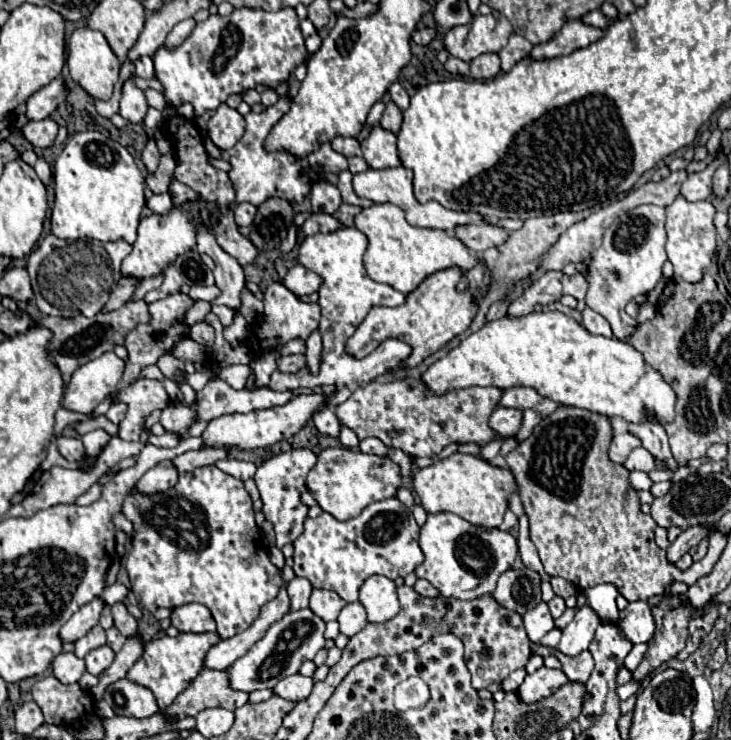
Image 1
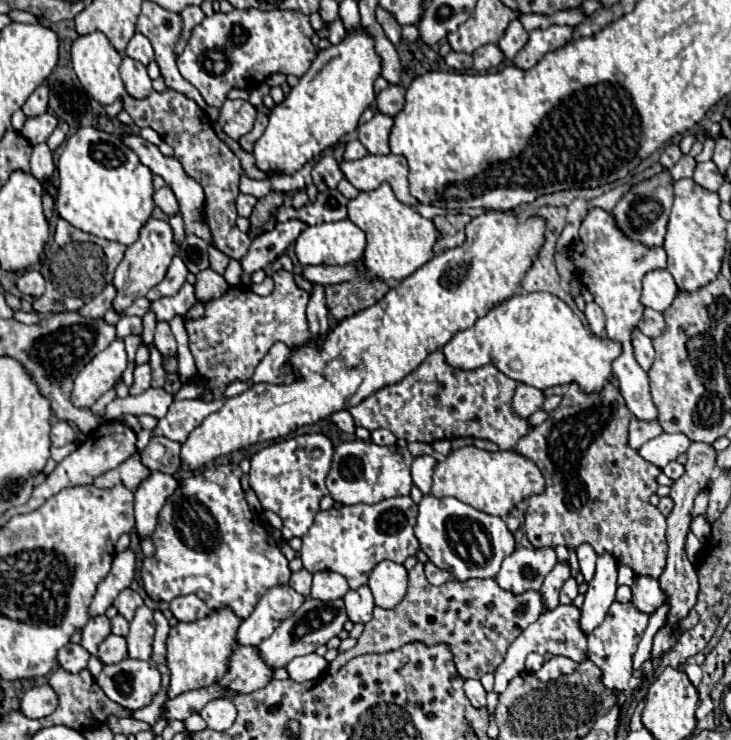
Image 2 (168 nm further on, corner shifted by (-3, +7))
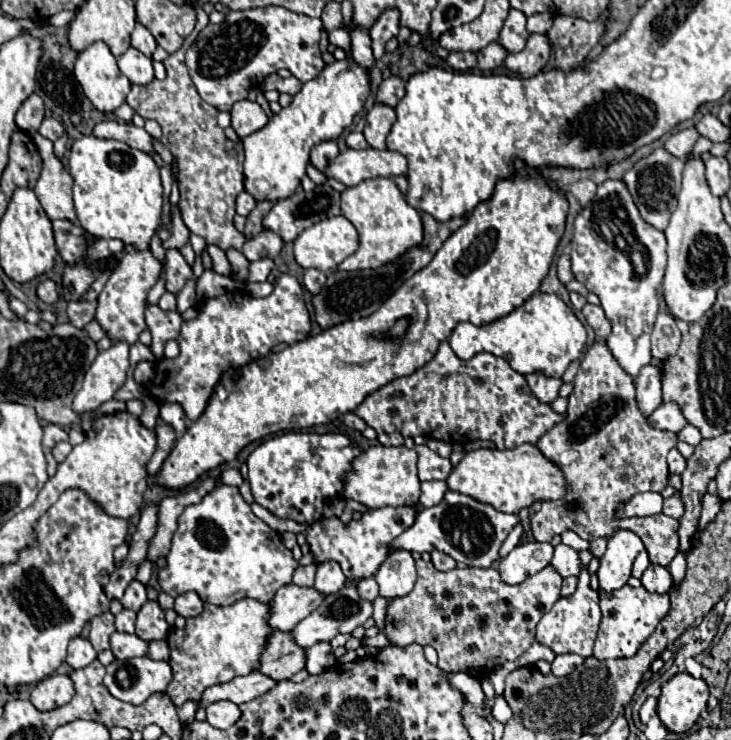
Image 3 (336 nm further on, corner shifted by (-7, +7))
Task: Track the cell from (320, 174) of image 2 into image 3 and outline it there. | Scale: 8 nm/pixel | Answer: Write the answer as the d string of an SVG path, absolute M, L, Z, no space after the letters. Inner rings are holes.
M321 141L321 143L317 143L313 149L311 149L311 163L319 169L319 171L323 171L323 167L331 161L331 159L335 159L335 155L339 155L339 149L337 149L337 141Z

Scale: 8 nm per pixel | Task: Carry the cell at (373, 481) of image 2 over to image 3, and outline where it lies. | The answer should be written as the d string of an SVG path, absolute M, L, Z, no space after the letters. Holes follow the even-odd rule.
M371 447L363 451L355 463L353 473L345 479L345 491L343 495L347 499L355 499L369 509L381 509L381 507L403 507L403 505L415 505L419 501L421 481L417 477L417 453L407 447Z

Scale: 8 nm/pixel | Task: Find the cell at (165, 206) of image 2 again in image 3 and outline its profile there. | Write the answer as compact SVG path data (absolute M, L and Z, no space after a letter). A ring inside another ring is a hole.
M175 215L173 217L173 225L171 225L171 237L167 239L167 241L163 241L163 247L165 249L181 249L183 245L187 245L189 243L189 233L191 231L187 231L187 227L185 227L185 223L183 223L183 219L179 219L179 215Z

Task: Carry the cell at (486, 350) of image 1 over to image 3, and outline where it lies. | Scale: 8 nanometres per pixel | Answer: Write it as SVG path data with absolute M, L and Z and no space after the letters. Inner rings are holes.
M533 293L521 307L489 325L475 327L471 323L459 323L449 337L459 359L471 359L477 353L493 353L495 357L507 359L511 367L523 375L543 371L555 377L561 377L567 365L583 353L585 341L587 331L581 321L557 295L549 293Z

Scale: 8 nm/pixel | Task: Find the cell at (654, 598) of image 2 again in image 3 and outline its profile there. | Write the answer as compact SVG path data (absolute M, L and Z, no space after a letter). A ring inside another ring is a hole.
M655 563L649 565L649 569L643 573L641 581L643 581L643 587L651 593L667 593L673 585L673 577L671 577L669 569L663 565L655 565Z

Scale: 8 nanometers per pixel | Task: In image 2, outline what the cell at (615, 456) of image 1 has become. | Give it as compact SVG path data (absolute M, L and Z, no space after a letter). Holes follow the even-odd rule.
M631 419L629 423L629 447L639 449L643 443L661 435L663 429L659 423L639 423L639 419Z

